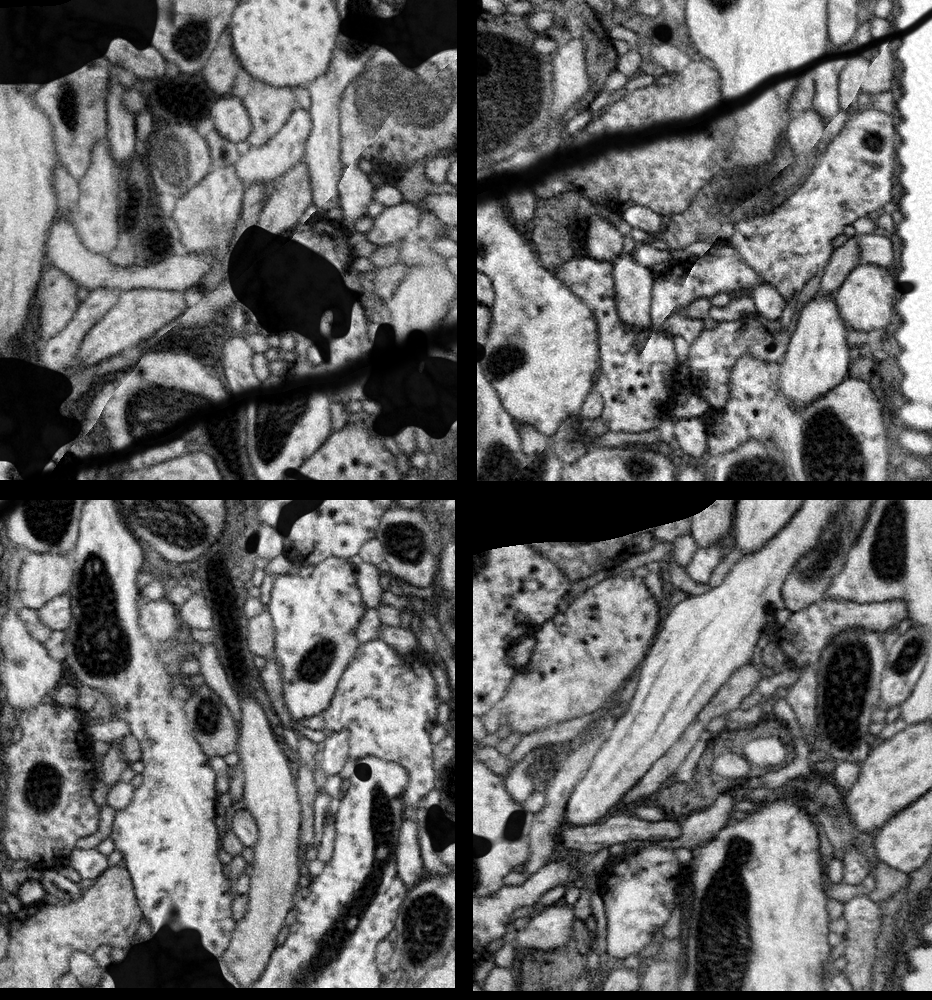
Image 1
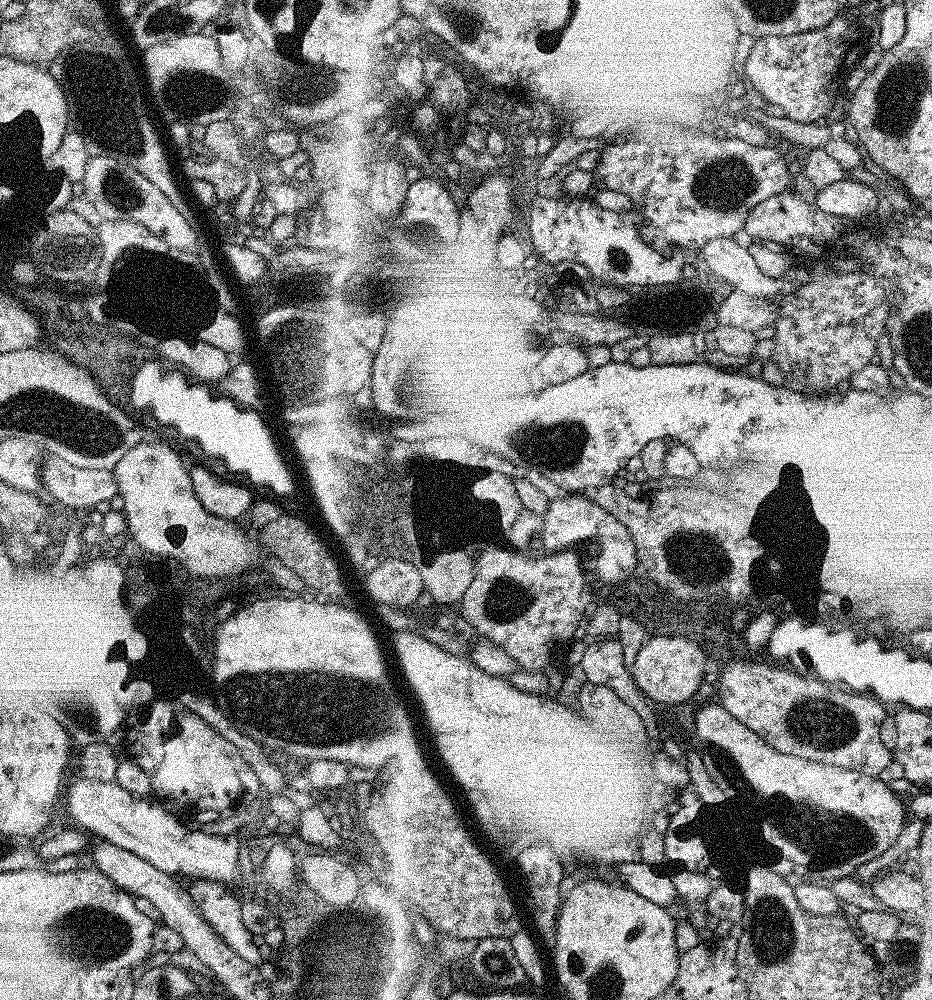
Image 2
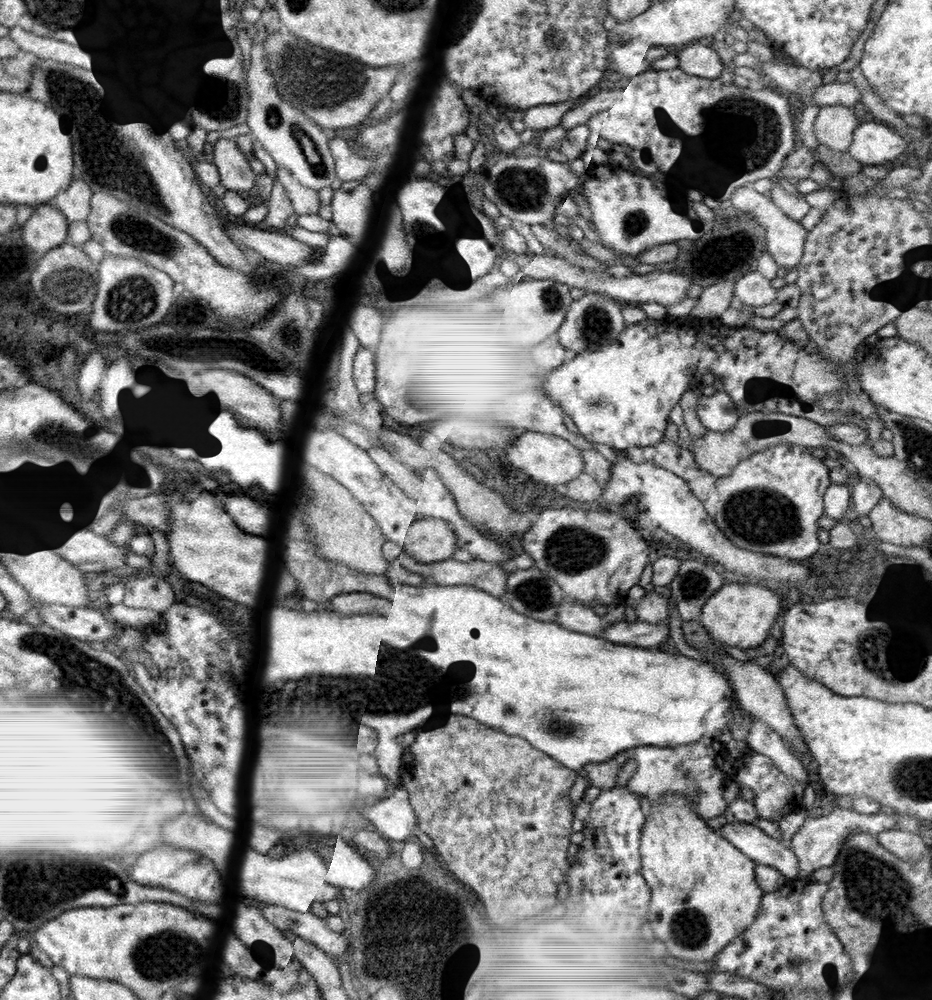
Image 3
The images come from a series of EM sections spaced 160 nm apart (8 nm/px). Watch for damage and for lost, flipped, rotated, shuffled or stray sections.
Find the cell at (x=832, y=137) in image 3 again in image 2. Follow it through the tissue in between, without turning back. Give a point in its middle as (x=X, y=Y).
(x=822, y=171)

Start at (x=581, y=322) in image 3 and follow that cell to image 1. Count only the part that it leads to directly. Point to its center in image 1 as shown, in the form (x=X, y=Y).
(x=158, y=621)

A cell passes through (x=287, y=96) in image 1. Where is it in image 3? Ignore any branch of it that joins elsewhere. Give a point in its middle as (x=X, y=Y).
(x=74, y=203)

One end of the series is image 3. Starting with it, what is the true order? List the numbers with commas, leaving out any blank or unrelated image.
3, 2, 1

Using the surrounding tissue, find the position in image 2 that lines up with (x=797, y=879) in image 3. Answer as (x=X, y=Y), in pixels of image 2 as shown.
(x=710, y=932)

